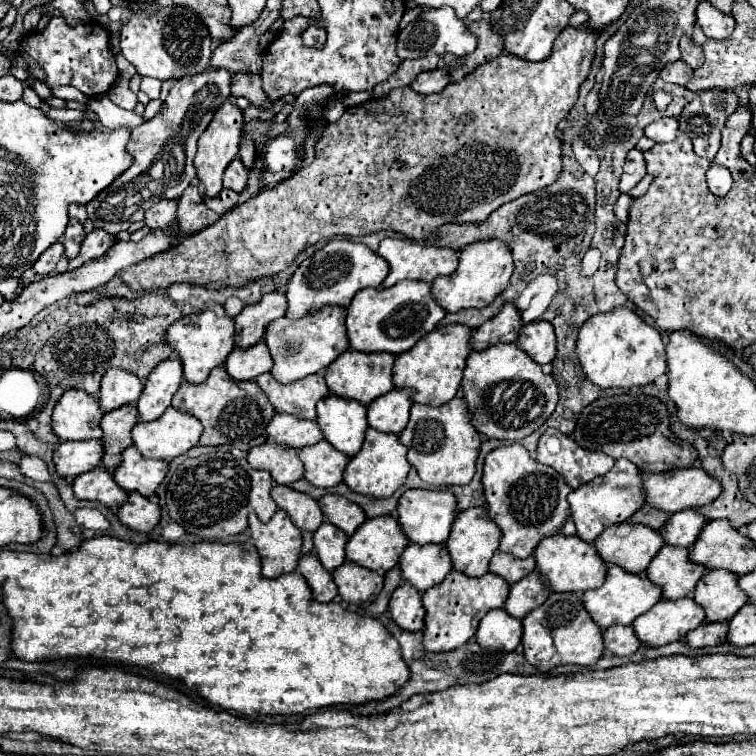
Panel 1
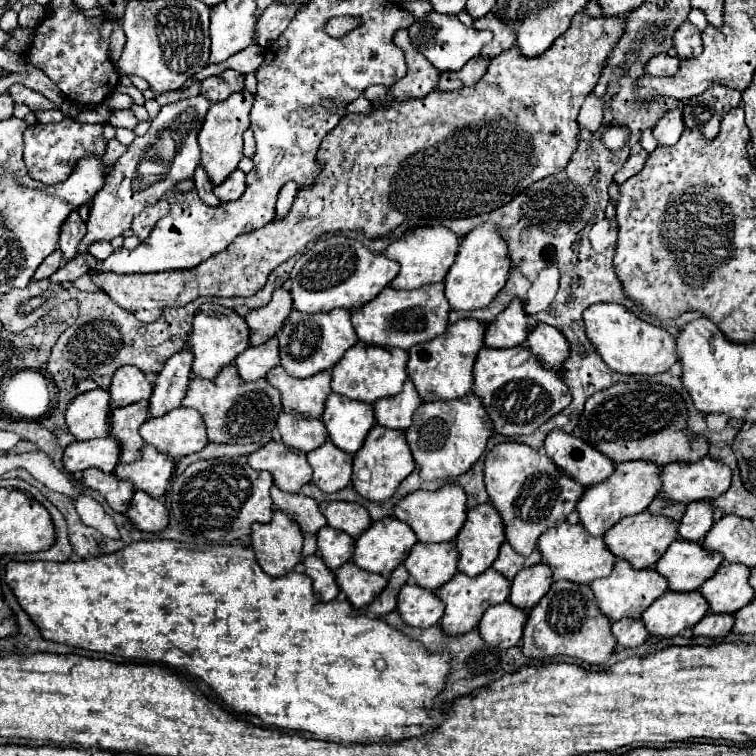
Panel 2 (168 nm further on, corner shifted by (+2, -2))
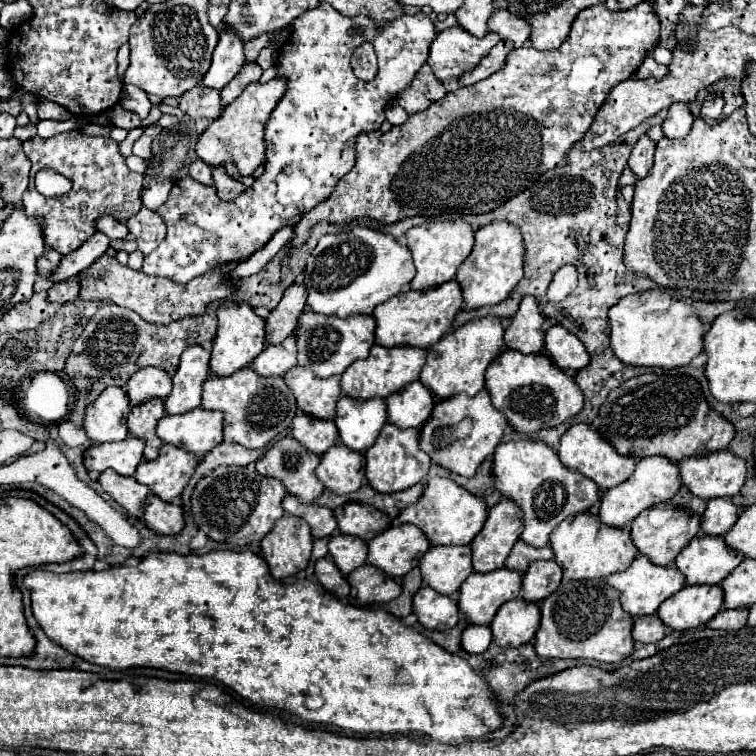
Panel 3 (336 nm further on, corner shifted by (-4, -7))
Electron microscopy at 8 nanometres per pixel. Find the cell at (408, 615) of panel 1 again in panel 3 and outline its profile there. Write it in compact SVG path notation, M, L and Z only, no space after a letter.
M422 586L414 596L414 614L424 628L446 630L458 624L458 602L450 596L438 594L430 586Z

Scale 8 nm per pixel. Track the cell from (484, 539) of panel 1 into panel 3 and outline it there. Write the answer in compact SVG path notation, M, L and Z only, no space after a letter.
M512 500L490 508L488 520L480 534L472 540L472 562L476 572L492 572L504 568L512 546L522 534L522 510Z

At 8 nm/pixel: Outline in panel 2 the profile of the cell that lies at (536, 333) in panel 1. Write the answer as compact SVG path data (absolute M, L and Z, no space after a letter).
M538 323L528 339L526 339L528 349L532 351L532 355L536 355L536 359L540 359L542 367L546 369L554 369L558 365L564 363L564 359L568 357L568 341L566 337L552 325L546 323Z

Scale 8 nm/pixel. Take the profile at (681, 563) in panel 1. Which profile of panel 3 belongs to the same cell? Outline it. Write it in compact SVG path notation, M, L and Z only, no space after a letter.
M700 534L680 552L674 564L686 576L686 584L718 584L742 560L742 552L728 548L722 536Z

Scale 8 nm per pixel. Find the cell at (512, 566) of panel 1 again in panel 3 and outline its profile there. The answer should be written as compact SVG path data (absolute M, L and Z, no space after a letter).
M518 540L506 560L506 568L510 570L520 570L526 572L528 564L534 560L550 560L552 558L552 548L550 546L542 546L542 548L534 548L530 544L524 544L522 540Z

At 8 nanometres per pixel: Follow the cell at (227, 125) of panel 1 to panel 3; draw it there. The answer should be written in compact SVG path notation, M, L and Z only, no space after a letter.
M276 76L266 84L250 82L242 94L222 112L220 118L216 118L200 136L196 144L196 154L210 166L224 166L226 162L234 162L242 176L250 176L260 164L264 164L264 126L270 118L270 112L278 104L278 100L284 96L288 84L284 76Z

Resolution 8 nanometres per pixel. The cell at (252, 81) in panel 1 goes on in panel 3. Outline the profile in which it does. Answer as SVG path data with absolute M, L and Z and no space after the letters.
M198 84L198 88L192 88L186 92L186 96L180 96L180 110L190 118L208 118L216 120L222 114L220 106L220 92L206 88Z

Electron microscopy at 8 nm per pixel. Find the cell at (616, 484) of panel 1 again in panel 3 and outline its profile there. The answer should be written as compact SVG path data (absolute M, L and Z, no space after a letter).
M666 456L642 458L636 462L636 470L626 482L606 490L606 494L602 498L602 506L600 506L600 518L608 526L622 528L624 524L632 522L642 510L652 508L658 502L668 502L678 492L680 486L682 486L682 480L680 480L678 466L670 464L670 460L666 460Z

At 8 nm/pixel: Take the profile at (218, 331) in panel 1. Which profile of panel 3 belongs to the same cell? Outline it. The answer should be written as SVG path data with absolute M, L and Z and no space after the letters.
M228 302L218 308L218 334L212 346L210 372L216 376L230 376L248 366L266 346L264 318L260 318L246 302Z

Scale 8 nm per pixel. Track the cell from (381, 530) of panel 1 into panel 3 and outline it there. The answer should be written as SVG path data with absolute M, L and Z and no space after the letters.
M394 524L368 544L368 564L392 578L402 578L418 566L418 558L430 548L422 530L412 524Z

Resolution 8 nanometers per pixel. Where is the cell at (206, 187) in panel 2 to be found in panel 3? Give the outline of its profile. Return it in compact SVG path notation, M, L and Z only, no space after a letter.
M194 160L190 166L188 166L188 174L198 180L200 184L206 184L206 186L212 186L212 176L210 176L210 166L204 164L202 160Z

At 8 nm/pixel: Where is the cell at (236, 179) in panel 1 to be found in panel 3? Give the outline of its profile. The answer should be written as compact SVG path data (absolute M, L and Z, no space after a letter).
M212 168L212 180L216 186L216 194L222 200L234 200L244 190L244 184L232 180L224 168Z

